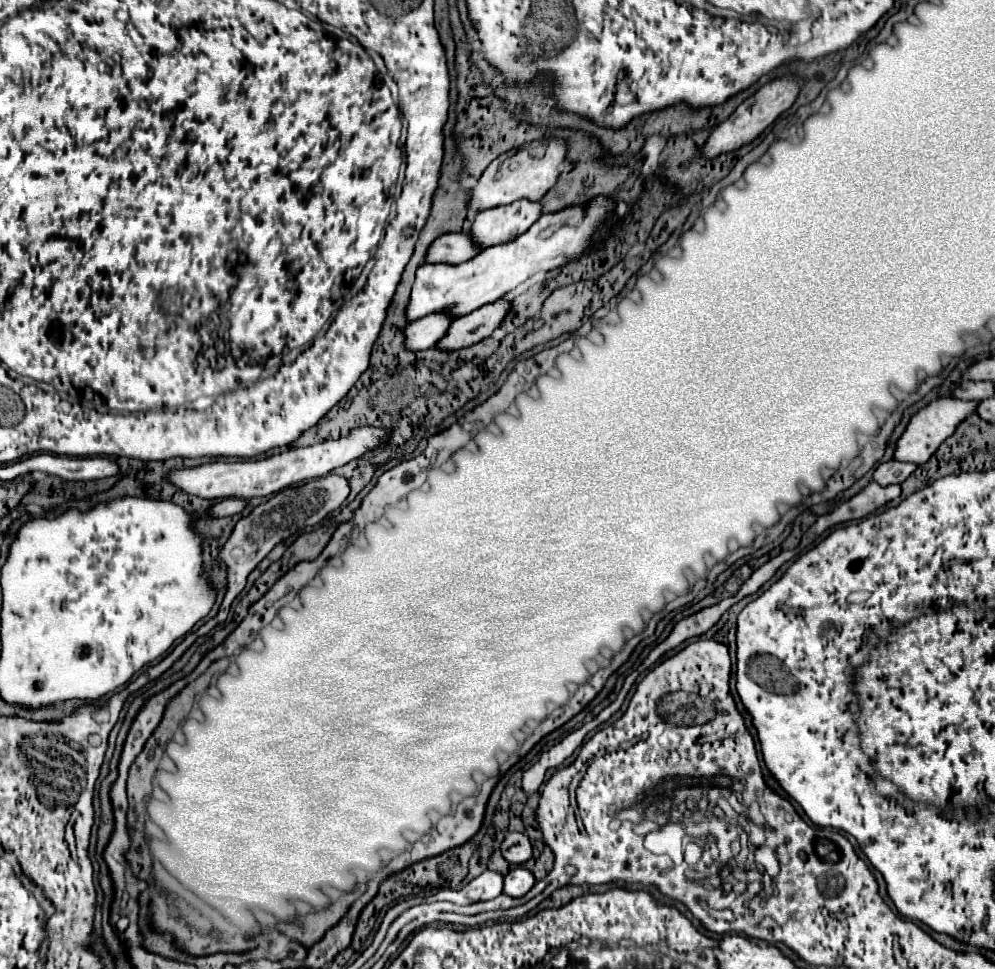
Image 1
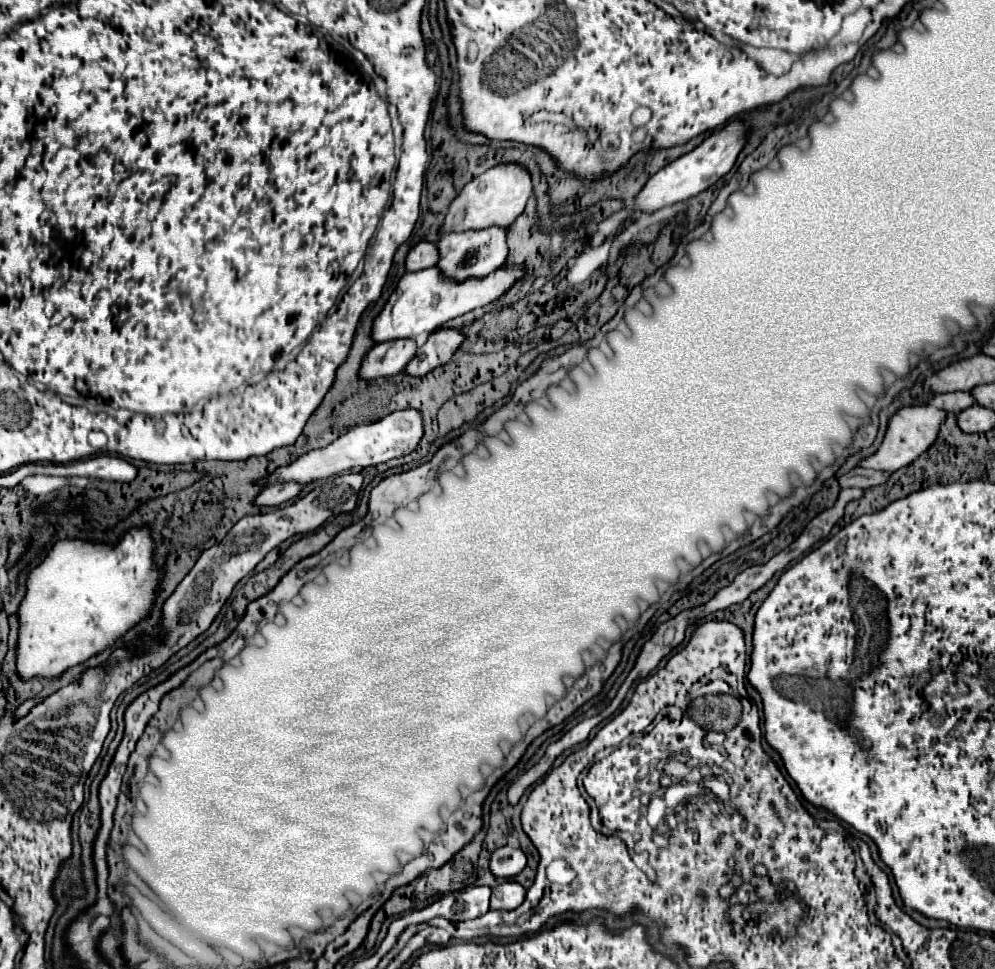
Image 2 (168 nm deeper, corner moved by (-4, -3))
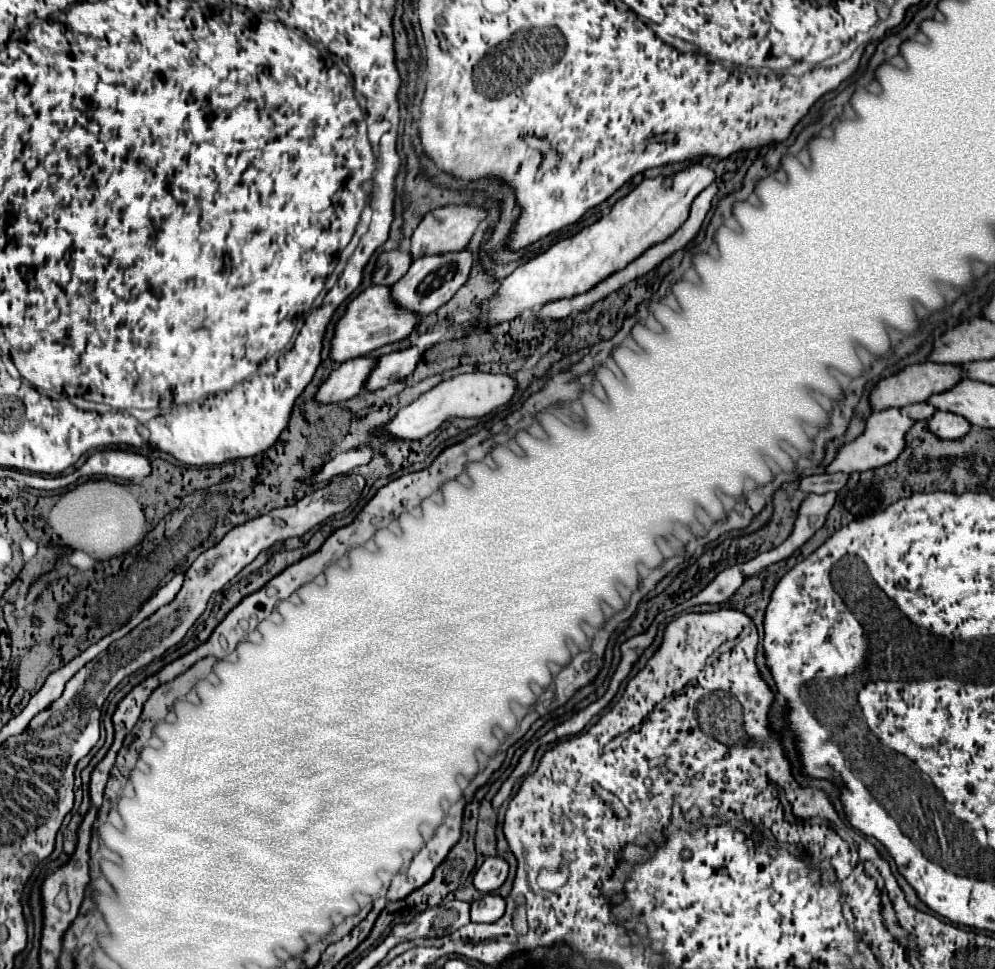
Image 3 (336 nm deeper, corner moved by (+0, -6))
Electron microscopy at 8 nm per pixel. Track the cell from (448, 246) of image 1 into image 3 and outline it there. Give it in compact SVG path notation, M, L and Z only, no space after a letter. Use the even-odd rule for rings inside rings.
M384 251L376 259L376 267L372 271L372 283L376 285L394 285L410 267L412 259L402 251Z

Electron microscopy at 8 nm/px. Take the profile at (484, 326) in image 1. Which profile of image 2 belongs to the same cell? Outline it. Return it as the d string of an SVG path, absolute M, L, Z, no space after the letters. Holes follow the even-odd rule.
M442 328L432 332L428 342L418 348L416 358L406 366L410 376L424 376L434 368L452 360L452 356L462 348L466 334L462 328Z

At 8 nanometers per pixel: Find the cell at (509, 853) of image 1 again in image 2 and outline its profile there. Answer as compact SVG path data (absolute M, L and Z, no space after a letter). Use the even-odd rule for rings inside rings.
M510 844L498 848L492 852L490 858L490 870L496 878L512 878L520 874L526 866L526 854L522 848L514 848Z

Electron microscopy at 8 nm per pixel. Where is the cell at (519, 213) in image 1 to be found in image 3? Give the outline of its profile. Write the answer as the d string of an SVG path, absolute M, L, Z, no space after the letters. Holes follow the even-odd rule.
M458 251L454 255L436 255L430 259L416 259L410 265L408 273L390 287L392 299L402 309L412 311L416 315L434 313L440 305L450 301L452 295L466 283L472 263L474 263L474 255L470 251Z

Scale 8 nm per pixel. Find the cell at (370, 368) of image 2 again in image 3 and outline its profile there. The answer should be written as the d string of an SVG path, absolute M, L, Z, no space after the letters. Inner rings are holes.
M358 357L342 363L318 387L314 401L328 405L328 403L340 403L356 397L362 391L362 383L366 381L370 367L374 367L374 359L370 357Z

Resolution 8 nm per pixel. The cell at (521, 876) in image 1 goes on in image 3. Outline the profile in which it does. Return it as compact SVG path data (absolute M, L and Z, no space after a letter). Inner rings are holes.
M484 895L482 899L470 905L470 921L472 923L494 923L504 915L506 901L498 895Z

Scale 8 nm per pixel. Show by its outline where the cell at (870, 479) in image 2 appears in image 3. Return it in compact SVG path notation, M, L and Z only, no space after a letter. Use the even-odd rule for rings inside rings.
M824 473L824 475L810 475L810 477L800 477L798 487L804 493L828 493L828 491L838 491L846 485L846 473Z

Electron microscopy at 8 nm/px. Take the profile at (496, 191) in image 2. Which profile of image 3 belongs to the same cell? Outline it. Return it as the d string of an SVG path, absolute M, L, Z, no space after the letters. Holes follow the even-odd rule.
M450 205L444 209L436 209L430 211L422 223L418 225L418 229L414 231L412 239L410 239L410 255L412 261L426 257L426 255L444 255L444 253L456 253L462 251L462 247L468 245L470 237L474 235L474 231L480 227L480 221L486 217L486 211L480 207L460 207L460 205Z

